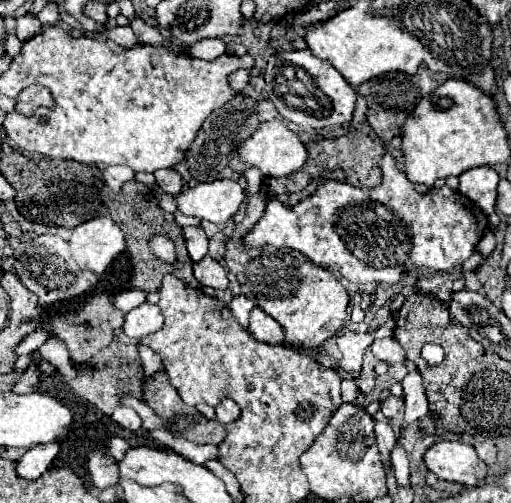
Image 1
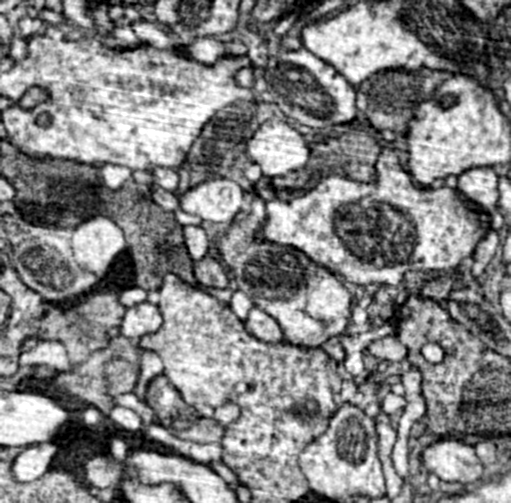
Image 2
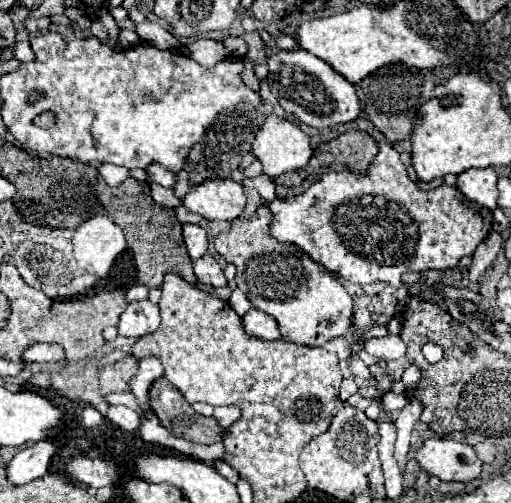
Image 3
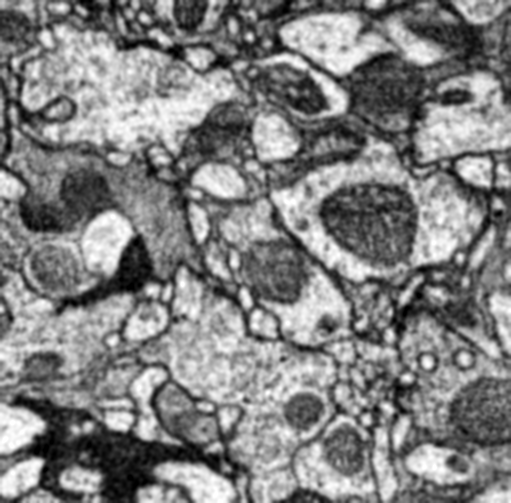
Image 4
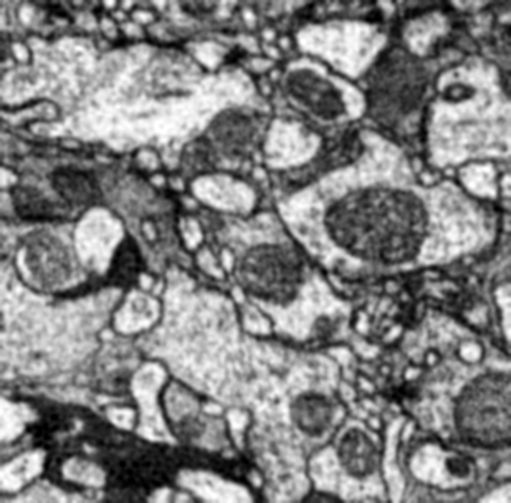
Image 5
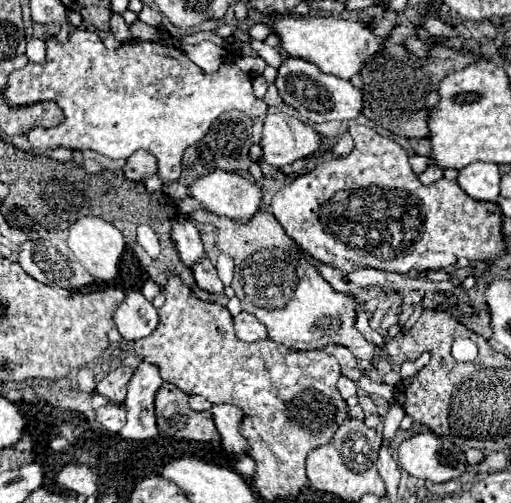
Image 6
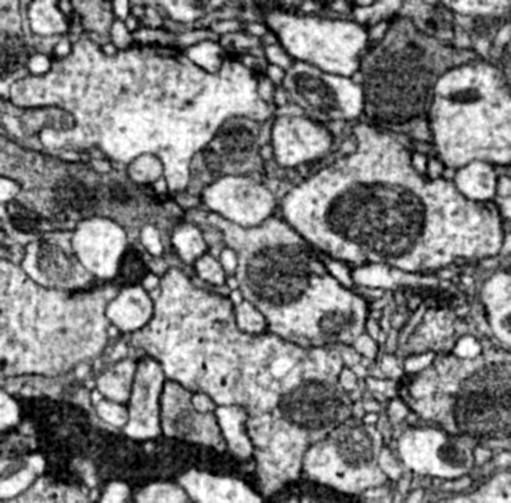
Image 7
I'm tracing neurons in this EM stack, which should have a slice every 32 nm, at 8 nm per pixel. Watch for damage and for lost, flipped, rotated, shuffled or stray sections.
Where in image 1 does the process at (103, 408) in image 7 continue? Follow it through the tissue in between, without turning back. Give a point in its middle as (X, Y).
(125, 416)

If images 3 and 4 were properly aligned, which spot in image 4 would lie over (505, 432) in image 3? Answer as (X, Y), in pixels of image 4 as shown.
(501, 438)

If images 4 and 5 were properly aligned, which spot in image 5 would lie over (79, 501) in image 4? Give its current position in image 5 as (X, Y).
(84, 494)

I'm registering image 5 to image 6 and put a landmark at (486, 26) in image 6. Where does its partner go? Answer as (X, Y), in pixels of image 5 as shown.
(478, 17)

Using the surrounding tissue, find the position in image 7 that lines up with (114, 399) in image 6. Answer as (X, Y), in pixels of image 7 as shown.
(116, 395)

